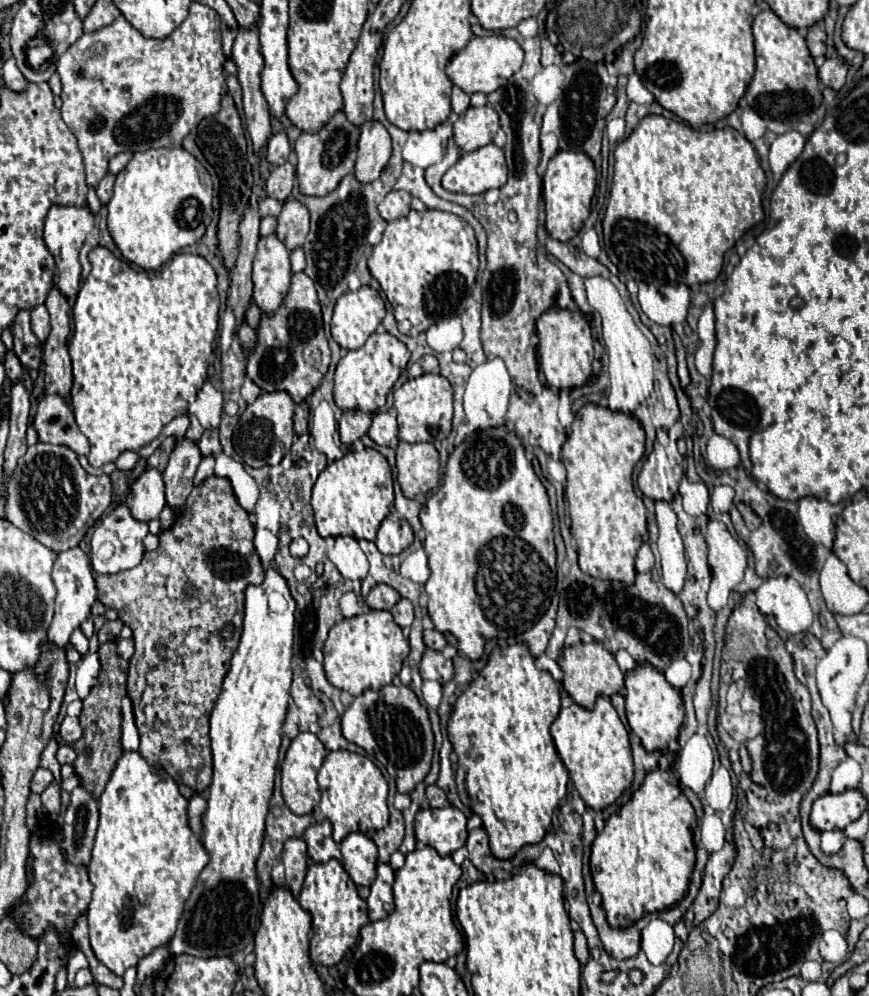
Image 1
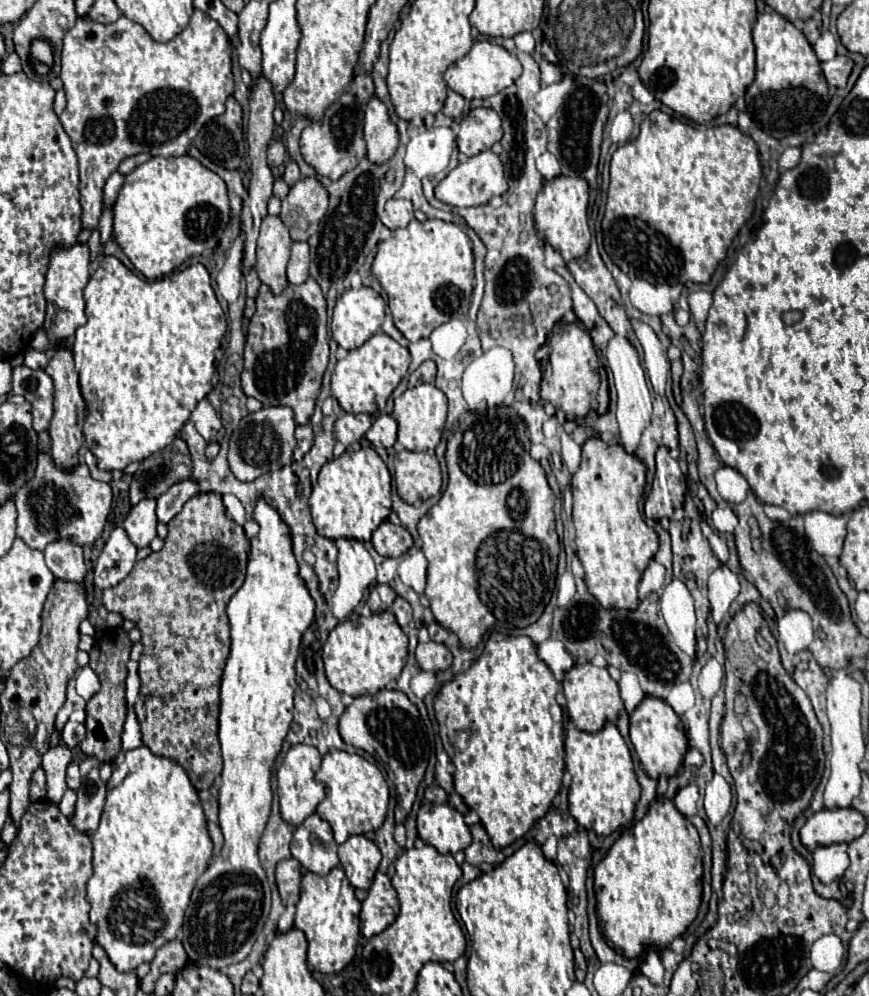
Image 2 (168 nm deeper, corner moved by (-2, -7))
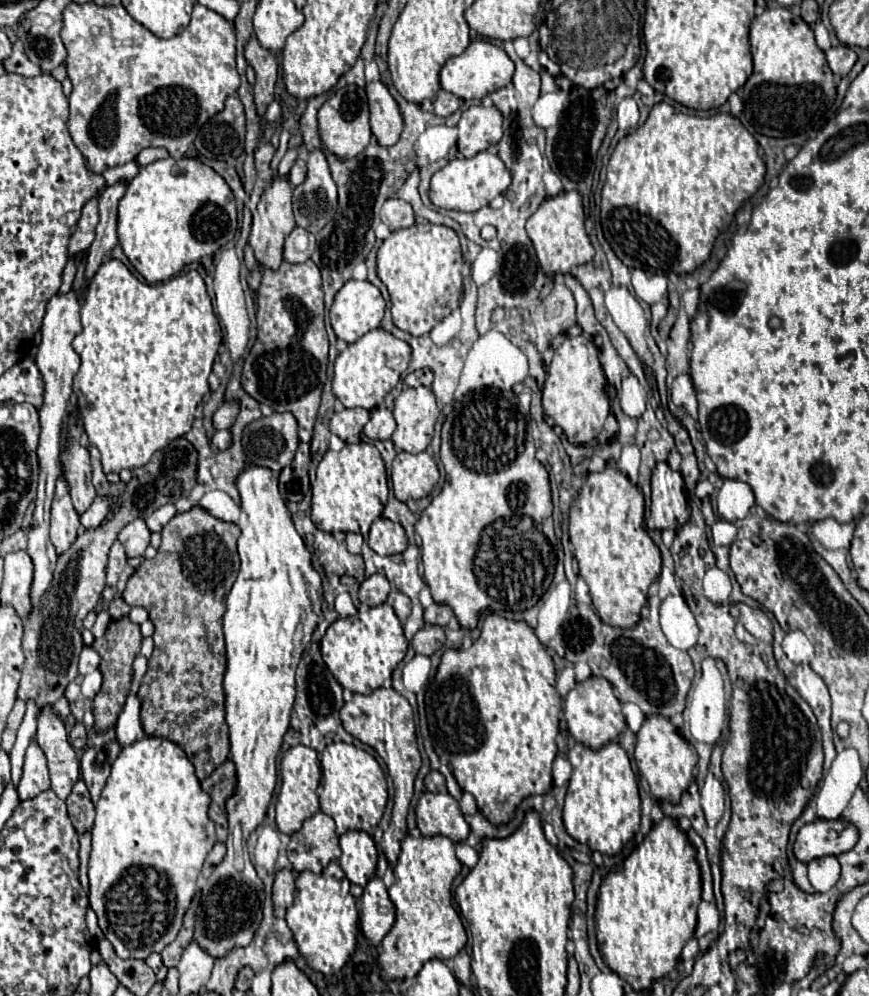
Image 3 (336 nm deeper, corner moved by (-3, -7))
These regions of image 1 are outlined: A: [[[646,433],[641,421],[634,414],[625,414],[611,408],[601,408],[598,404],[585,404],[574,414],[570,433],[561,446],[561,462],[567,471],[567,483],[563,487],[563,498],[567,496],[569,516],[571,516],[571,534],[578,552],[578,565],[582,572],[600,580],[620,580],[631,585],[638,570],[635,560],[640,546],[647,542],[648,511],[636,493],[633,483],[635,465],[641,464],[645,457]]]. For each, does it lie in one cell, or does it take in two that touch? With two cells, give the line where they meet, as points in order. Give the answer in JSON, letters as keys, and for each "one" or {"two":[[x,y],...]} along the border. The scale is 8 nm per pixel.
{"A":"one"}

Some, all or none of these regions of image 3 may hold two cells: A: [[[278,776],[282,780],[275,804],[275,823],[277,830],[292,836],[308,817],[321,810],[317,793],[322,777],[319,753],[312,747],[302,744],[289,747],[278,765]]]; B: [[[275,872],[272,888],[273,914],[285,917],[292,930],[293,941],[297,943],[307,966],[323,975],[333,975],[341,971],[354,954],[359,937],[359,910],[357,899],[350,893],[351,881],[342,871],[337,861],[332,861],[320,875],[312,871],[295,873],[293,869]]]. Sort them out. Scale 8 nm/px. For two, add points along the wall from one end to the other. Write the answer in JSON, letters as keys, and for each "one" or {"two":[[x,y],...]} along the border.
{"A":"one","B":{"two":[[296,873],[294,899],[286,910],[285,916]]}}

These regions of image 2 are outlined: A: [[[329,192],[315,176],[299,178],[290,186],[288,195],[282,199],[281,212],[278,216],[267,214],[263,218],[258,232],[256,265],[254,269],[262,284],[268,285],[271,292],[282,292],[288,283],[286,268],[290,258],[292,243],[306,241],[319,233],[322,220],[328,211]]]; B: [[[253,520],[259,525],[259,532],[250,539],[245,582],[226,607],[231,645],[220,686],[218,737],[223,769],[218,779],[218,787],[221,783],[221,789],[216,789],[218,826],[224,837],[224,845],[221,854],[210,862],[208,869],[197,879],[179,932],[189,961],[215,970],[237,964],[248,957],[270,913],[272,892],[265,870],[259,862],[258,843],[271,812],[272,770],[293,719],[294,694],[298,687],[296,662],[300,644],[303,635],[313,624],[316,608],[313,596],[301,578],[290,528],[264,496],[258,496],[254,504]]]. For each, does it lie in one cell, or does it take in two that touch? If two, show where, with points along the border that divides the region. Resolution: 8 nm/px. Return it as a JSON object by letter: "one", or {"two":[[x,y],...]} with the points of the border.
{"A":{"two":[[279,215],[286,228],[294,241]]},"B":"one"}

